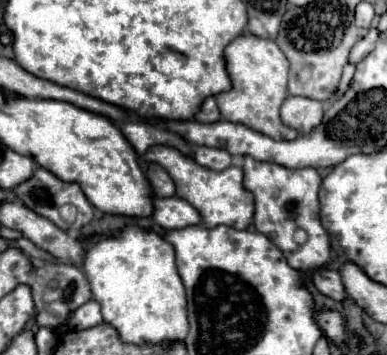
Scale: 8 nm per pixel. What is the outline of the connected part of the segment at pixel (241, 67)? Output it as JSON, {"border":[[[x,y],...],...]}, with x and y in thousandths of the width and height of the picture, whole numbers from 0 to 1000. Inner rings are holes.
{"border":[[[625,93],[579,138],[579,172],[584,200],[599,223],[599,251],[558,268],[558,290],[568,301],[574,330],[584,341],[625,346],[646,363],[661,363],[703,392],[775,386],[765,363],[749,363],[724,341],[713,279],[703,279],[713,273],[713,251],[734,251],[734,234],[744,234],[744,166],[739,155],[729,155],[713,115],[677,110],[651,93]]]}

